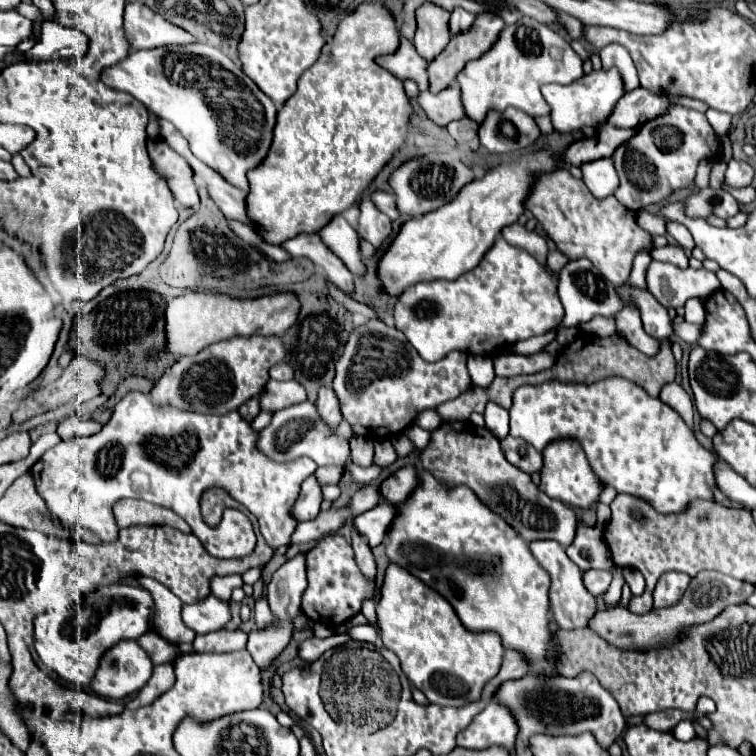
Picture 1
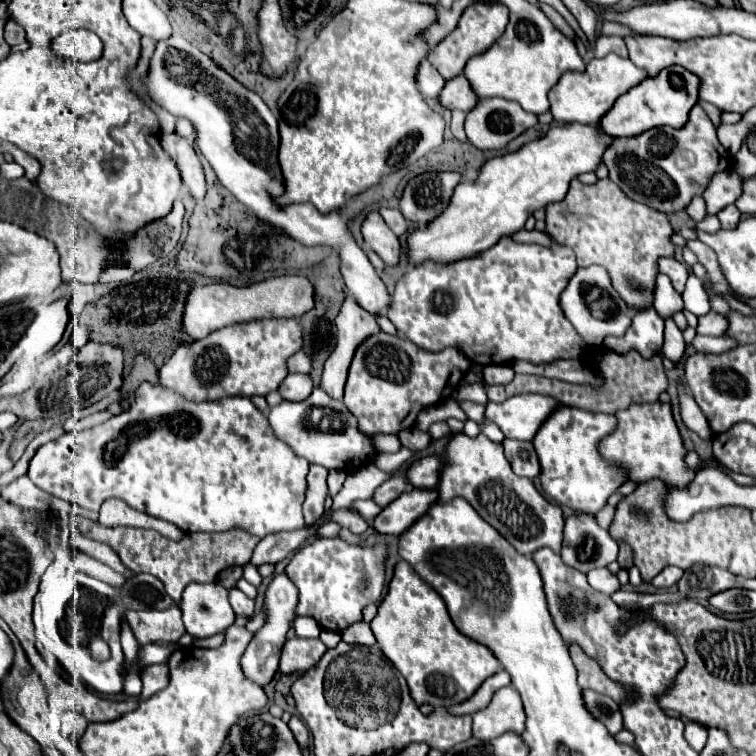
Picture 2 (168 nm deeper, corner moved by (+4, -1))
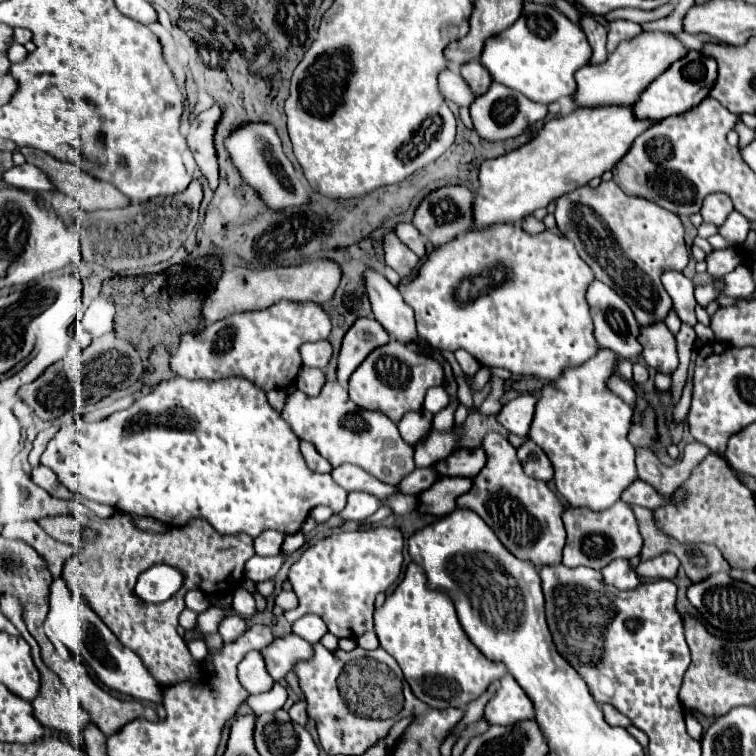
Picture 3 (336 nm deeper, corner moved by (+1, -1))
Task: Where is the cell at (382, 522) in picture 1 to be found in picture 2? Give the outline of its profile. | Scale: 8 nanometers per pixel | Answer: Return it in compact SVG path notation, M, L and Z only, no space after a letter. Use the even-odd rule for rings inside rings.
M415 488L401 494L375 518L375 530L381 534L403 534L415 520L419 520L437 502L437 490Z

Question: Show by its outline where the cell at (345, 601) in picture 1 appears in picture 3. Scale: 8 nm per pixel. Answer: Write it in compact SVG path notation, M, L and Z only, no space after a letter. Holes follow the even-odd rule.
M398 528L340 532L316 542L304 550L288 572L292 590L298 596L298 606L284 612L286 620L292 624L306 614L316 614L336 638L358 638L374 630L374 600L398 580L402 570L402 546L404 542Z

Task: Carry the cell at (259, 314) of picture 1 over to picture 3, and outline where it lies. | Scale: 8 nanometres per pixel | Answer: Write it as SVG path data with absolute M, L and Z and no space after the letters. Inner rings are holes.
M316 260L316 262L306 262L300 266L270 268L270 270L232 268L220 276L214 292L206 296L204 306L202 306L202 318L206 322L218 322L238 312L270 308L282 300L324 304L334 296L338 282L340 282L340 266L330 260Z

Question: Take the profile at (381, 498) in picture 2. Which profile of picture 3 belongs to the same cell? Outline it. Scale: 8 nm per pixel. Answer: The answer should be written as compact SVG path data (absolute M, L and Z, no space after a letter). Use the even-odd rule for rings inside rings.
M416 468L402 482L396 484L396 490L400 494L412 494L414 496L414 494L426 490L436 478L438 478L438 474L434 472L434 468Z

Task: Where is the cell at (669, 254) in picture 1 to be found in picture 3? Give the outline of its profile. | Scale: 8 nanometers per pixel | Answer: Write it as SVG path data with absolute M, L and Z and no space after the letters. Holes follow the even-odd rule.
M668 270L662 274L662 284L672 298L672 308L678 312L680 320L694 326L696 324L696 316L694 316L696 300L694 300L692 280L688 280L682 272Z

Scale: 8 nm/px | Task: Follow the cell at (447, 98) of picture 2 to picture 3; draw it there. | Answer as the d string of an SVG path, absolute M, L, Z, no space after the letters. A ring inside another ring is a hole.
M472 60L472 62L468 62L468 64L464 64L460 70L460 76L466 80L466 84L472 88L472 92L476 94L476 96L482 96L486 90L488 90L488 86L492 84L492 80L490 80L490 76L488 76L488 70L476 60Z

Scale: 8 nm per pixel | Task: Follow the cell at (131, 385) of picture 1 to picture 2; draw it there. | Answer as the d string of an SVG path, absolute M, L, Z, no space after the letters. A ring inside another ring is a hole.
M139 354L139 356L135 358L135 366L133 366L131 374L125 378L123 386L121 386L121 394L126 398L121 402L123 410L129 408L131 399L128 398L135 392L135 388L137 388L141 382L151 382L151 384L157 384L157 382L159 382L157 366L155 366L145 354Z

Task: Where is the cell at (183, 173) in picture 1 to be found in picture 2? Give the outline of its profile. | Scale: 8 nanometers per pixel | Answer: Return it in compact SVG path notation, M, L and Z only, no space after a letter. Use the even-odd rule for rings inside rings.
M161 132L161 144L163 148L173 156L173 160L177 162L179 170L181 170L181 178L183 178L183 184L189 188L189 192L201 200L207 192L207 186L205 186L205 172L203 172L203 164L193 148L193 144L171 132L171 134L165 134Z

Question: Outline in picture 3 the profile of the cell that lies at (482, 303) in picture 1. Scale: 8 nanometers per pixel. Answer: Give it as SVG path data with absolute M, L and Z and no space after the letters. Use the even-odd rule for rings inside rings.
M494 224L484 232L466 232L454 240L438 246L418 268L416 276L402 284L402 298L416 314L416 330L432 348L456 352L464 348L484 366L500 366L516 376L540 376L556 380L566 368L584 364L596 354L596 340L592 336L592 318L584 292L594 280L590 266L578 256L574 244L556 230L546 230L538 236L526 234L520 226ZM502 268L506 280L496 288L474 300L462 302L456 298L460 282L470 276L480 276L484 270Z

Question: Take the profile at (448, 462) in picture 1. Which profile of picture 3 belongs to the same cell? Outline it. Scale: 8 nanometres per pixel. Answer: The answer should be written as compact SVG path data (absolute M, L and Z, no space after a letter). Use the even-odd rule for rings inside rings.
M486 434L482 450L486 452L486 466L472 478L472 488L456 498L456 504L460 508L470 508L484 518L516 558L530 560L538 568L544 564L558 564L566 540L562 502L542 480L524 474L522 464L516 458L516 448L512 448L502 434Z

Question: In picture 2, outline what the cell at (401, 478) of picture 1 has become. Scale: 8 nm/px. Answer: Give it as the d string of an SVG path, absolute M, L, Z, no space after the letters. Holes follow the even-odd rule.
M425 456L411 464L407 478L415 488L437 488L437 470L441 470L441 458Z

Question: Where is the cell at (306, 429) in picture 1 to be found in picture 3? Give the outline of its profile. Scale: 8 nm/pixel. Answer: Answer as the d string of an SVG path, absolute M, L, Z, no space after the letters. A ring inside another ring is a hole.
M326 382L316 398L294 390L286 398L282 418L298 440L310 442L334 468L340 464L354 464L384 484L398 484L414 470L414 446L402 440L396 424L392 424L392 420L388 420L382 412L358 408L348 398L346 388L342 388L338 382Z

